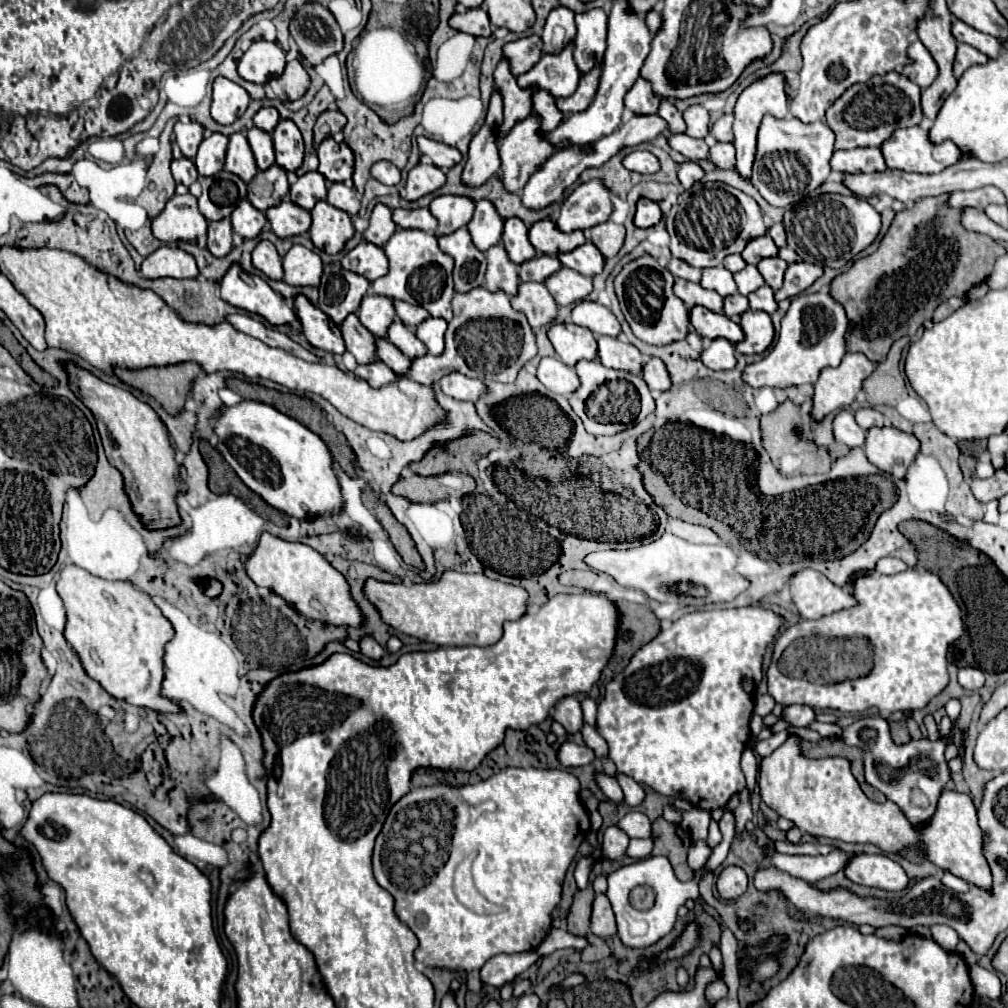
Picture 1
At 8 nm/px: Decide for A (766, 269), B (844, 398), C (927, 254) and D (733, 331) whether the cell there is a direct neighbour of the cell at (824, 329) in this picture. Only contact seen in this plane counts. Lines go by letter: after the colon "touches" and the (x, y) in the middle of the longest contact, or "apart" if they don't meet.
A: apart
B: touches (828, 366)
C: touches (845, 316)
D: apart

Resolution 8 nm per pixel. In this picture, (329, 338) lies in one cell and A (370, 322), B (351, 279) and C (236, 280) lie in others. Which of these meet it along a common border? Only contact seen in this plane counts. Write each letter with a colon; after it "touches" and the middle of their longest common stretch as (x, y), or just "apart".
A: apart
B: touches (326, 314)
C: touches (294, 310)

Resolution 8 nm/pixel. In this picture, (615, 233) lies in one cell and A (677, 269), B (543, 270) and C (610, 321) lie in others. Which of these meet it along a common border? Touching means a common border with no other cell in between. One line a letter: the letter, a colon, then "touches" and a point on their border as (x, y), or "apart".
A: apart
B: apart
C: apart

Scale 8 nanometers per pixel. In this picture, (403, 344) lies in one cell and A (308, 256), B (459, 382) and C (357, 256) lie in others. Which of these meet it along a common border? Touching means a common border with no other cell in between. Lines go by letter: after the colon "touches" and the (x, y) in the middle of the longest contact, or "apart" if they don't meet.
A: apart
B: apart
C: apart

